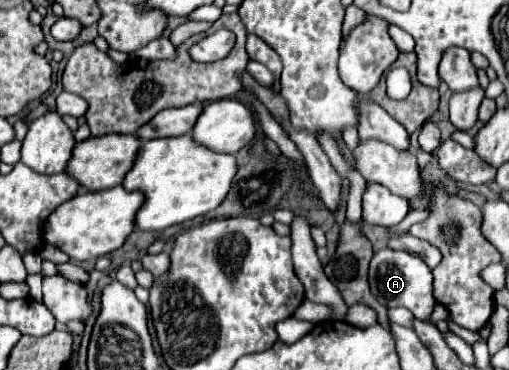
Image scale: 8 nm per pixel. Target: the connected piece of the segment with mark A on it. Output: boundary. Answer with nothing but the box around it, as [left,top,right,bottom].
[370,248,436,320]

